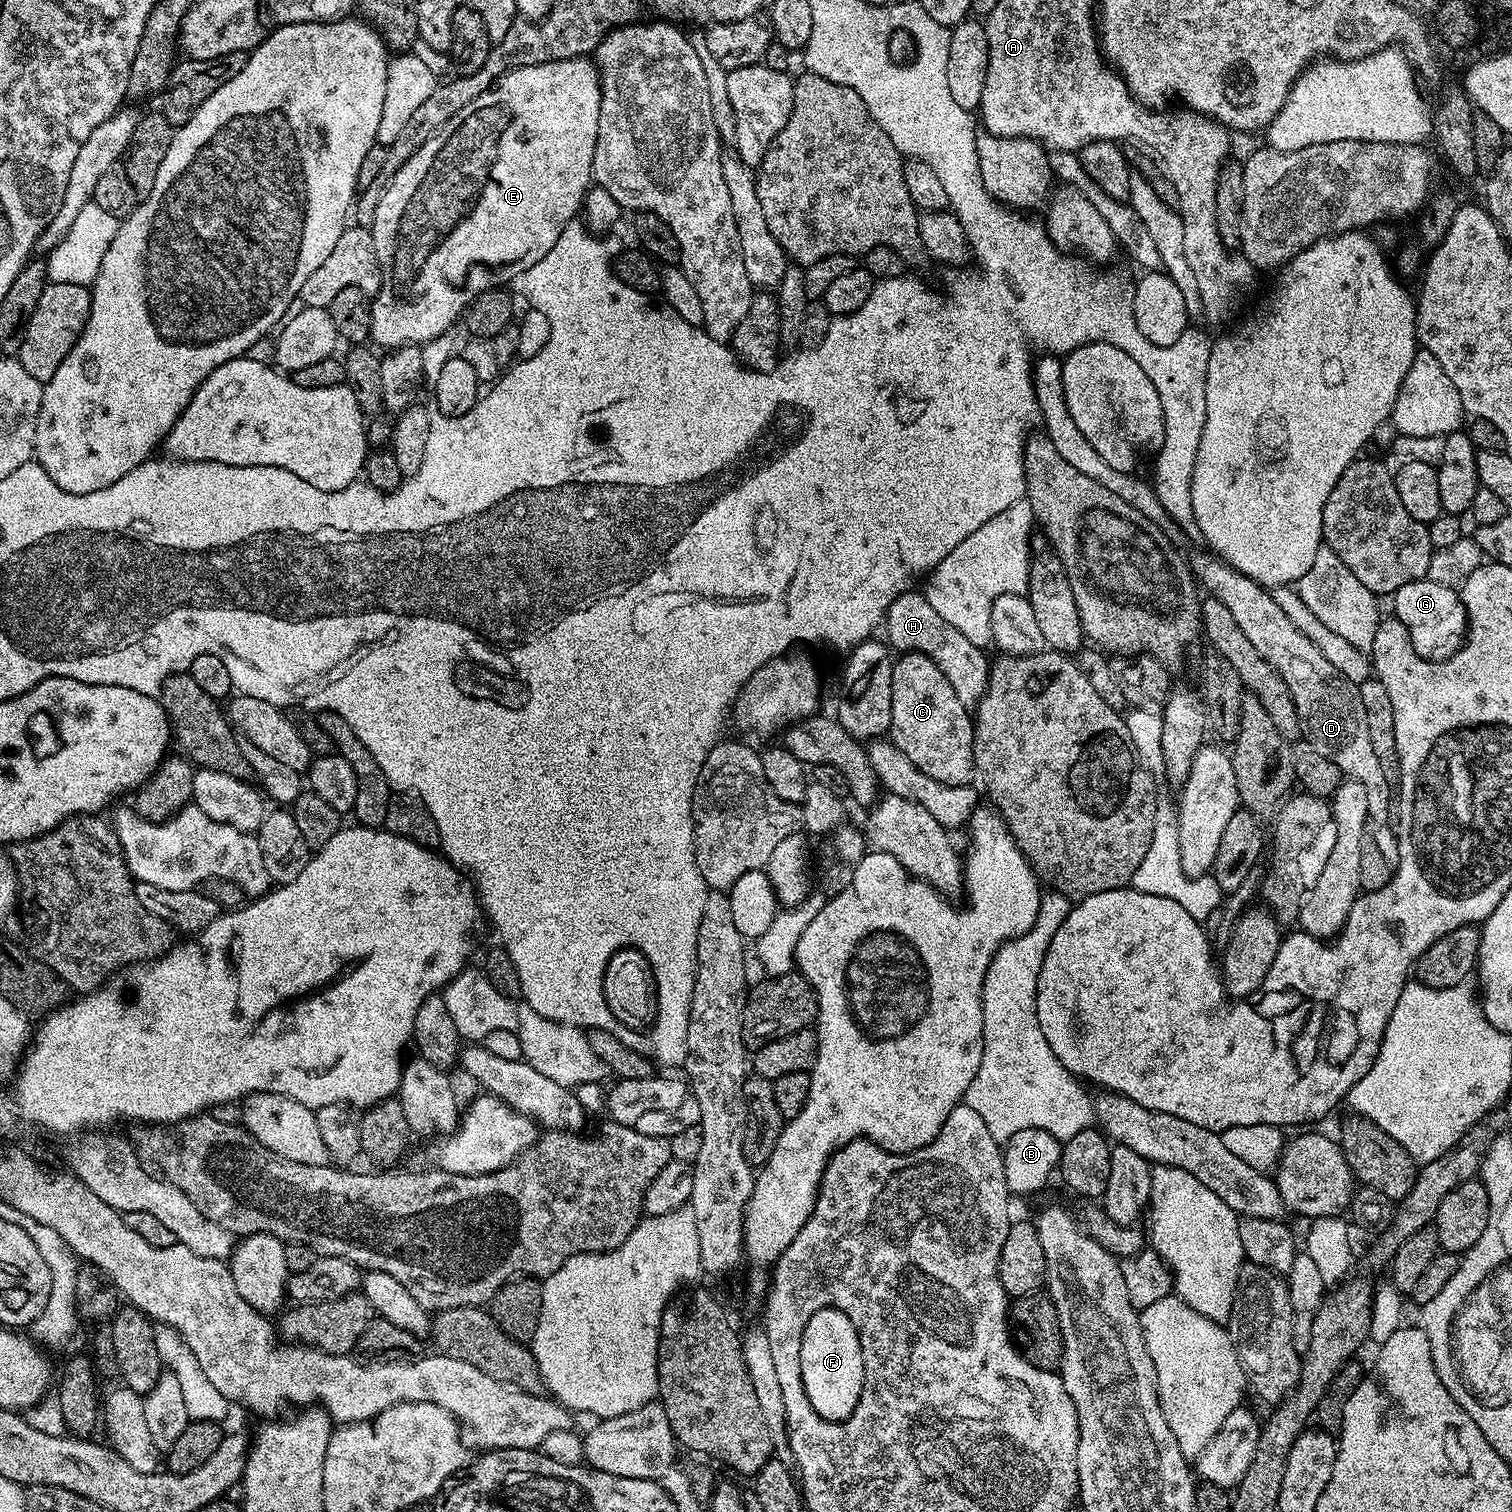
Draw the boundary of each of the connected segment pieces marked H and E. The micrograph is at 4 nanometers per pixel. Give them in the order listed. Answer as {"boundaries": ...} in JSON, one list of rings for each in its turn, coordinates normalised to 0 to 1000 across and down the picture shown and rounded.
{"boundaries":[[[[599,390],[595,394],[592,394],[585,406],[583,418],[585,418],[584,420],[587,425],[595,433],[599,431],[612,433],[612,435],[615,435],[615,438],[618,438],[618,440],[620,440],[620,443],[626,446],[628,454],[631,454],[631,459],[634,459],[634,464],[636,464],[636,467],[639,467],[641,470],[645,469],[650,462],[651,457],[653,456],[655,444],[655,434],[652,433],[653,431],[642,425],[633,415],[628,414],[628,412],[615,401],[610,391],[603,391]]],[[[382,38],[380,40],[370,40],[369,41],[361,41],[356,44],[341,45],[329,53],[325,58],[322,58],[316,65],[313,65],[313,67],[311,67],[311,70],[308,70],[306,73],[303,73],[303,75],[300,75],[300,78],[298,78],[298,81],[295,81],[295,83],[292,83],[292,86],[290,86],[285,90],[284,92],[269,106],[266,110],[266,112],[263,112],[263,115],[259,116],[259,120],[257,121],[255,126],[253,128],[253,134],[250,134],[250,139],[247,139],[247,144],[245,149],[246,165],[249,169],[249,174],[251,175],[251,192],[245,196],[246,222],[245,225],[249,231],[261,231],[263,230],[268,230],[270,228],[280,228],[286,224],[290,224],[290,222],[296,220],[297,218],[300,216],[299,214],[300,214],[301,212],[302,214],[302,212],[306,210],[307,207],[310,206],[310,202],[313,200],[313,197],[316,197],[319,193],[325,193],[330,191],[331,189],[338,188],[342,183],[345,182],[348,179],[351,179],[351,176],[353,176],[353,173],[361,171],[361,168],[364,168],[364,165],[366,165],[366,160],[369,160],[369,157],[372,157],[372,155],[375,152],[376,149],[379,147],[379,146],[384,142],[386,137],[386,131],[389,129],[389,125],[392,124],[393,122],[392,110],[393,110],[393,97],[396,94],[396,75],[397,75],[397,70],[397,46],[391,39]]]]}

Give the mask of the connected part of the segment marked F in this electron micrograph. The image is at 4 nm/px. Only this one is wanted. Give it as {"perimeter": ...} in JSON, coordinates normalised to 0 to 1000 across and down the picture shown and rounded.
{"perimeter":[[[544,865],[533,874],[529,886],[529,911],[533,925],[542,937],[552,940],[562,938],[570,922],[571,904],[567,880],[560,869],[553,865]]]}

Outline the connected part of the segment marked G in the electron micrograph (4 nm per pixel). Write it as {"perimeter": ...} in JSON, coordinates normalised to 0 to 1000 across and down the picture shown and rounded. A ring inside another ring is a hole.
{"perimeter":[[[944,382],[930,385],[921,392],[922,409],[930,414],[935,430],[941,437],[954,437],[964,431],[971,417],[971,407],[966,392],[959,388],[954,388]]]}

